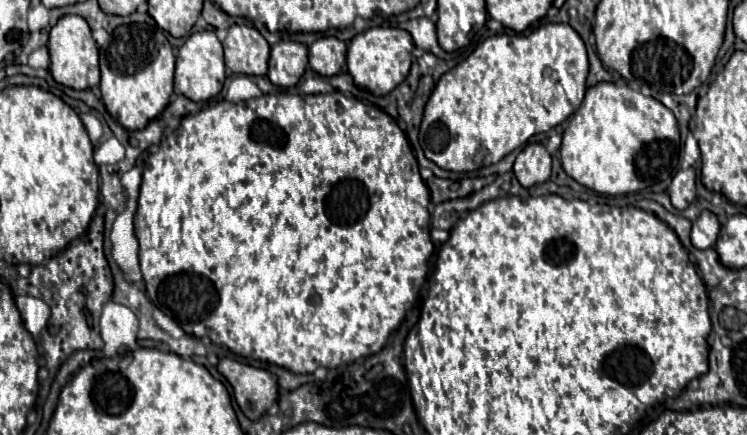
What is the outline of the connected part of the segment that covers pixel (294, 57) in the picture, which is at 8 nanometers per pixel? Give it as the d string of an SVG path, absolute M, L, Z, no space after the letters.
M278 42L270 50L268 78L272 84L292 88L308 66L308 48L300 42Z

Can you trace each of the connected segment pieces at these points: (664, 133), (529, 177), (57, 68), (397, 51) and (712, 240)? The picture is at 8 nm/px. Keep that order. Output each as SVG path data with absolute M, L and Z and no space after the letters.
M600 82L586 90L582 104L572 114L560 146L560 162L564 172L578 184L600 194L630 194L652 184L672 178L676 172L676 156L680 148L680 132L674 114L658 100L632 90L628 84Z
M528 144L516 156L514 174L524 188L530 188L530 186L542 184L550 178L550 166L552 166L552 158L550 158L548 150L540 144Z
M80 16L60 18L58 24L50 30L48 50L50 50L50 74L58 84L68 86L72 90L86 90L86 88L98 86L98 82L100 82L98 46L94 42L84 18L80 18Z
M370 28L362 34L356 34L348 46L346 68L354 82L362 88L368 88L374 96L390 94L404 78L412 66L412 36L402 28Z
M704 210L692 224L692 234L690 234L690 240L696 248L704 250L704 248L712 248L718 240L718 232L720 232L720 222L718 218Z

